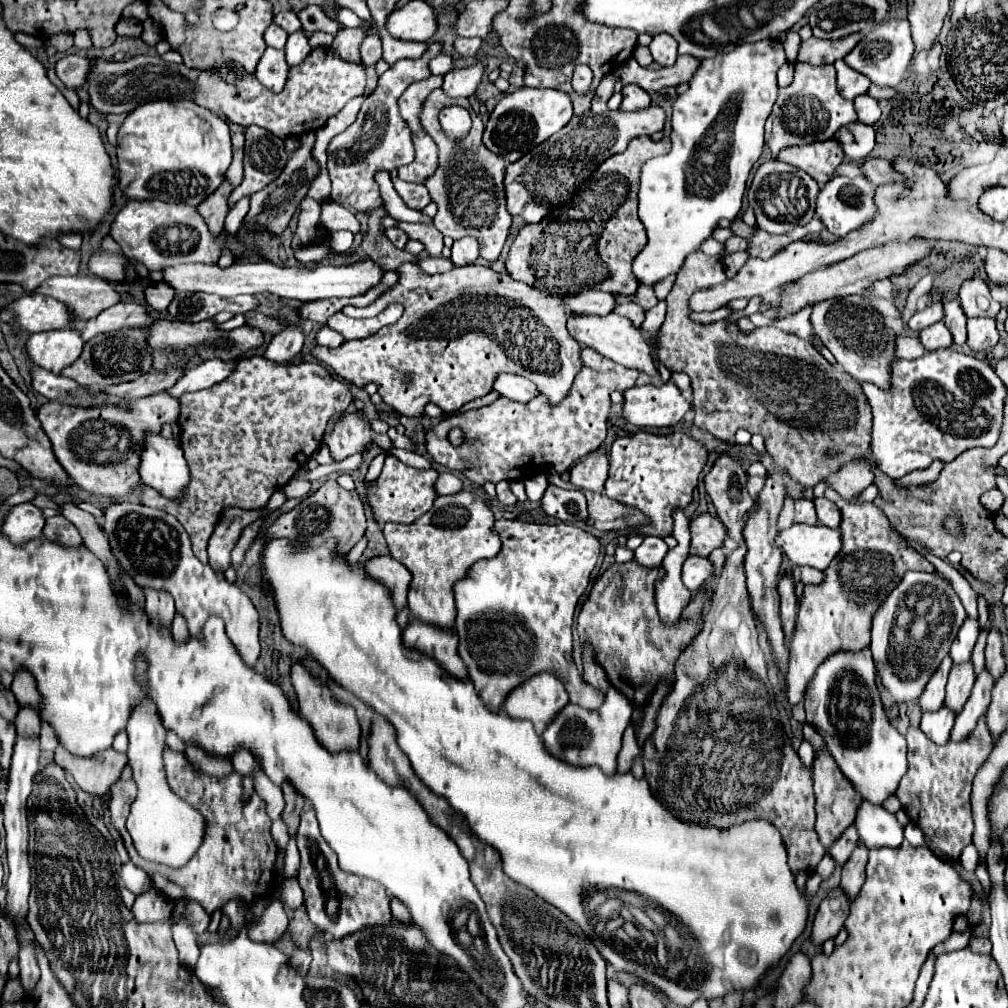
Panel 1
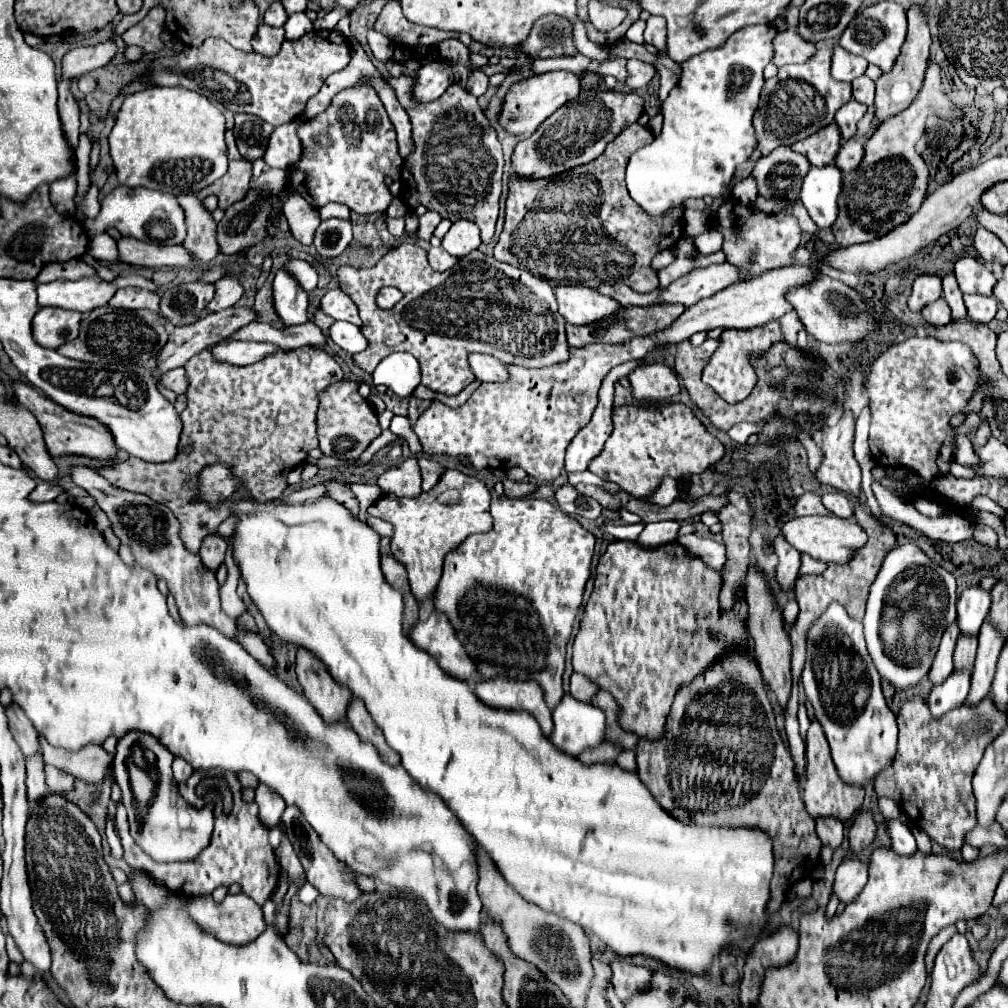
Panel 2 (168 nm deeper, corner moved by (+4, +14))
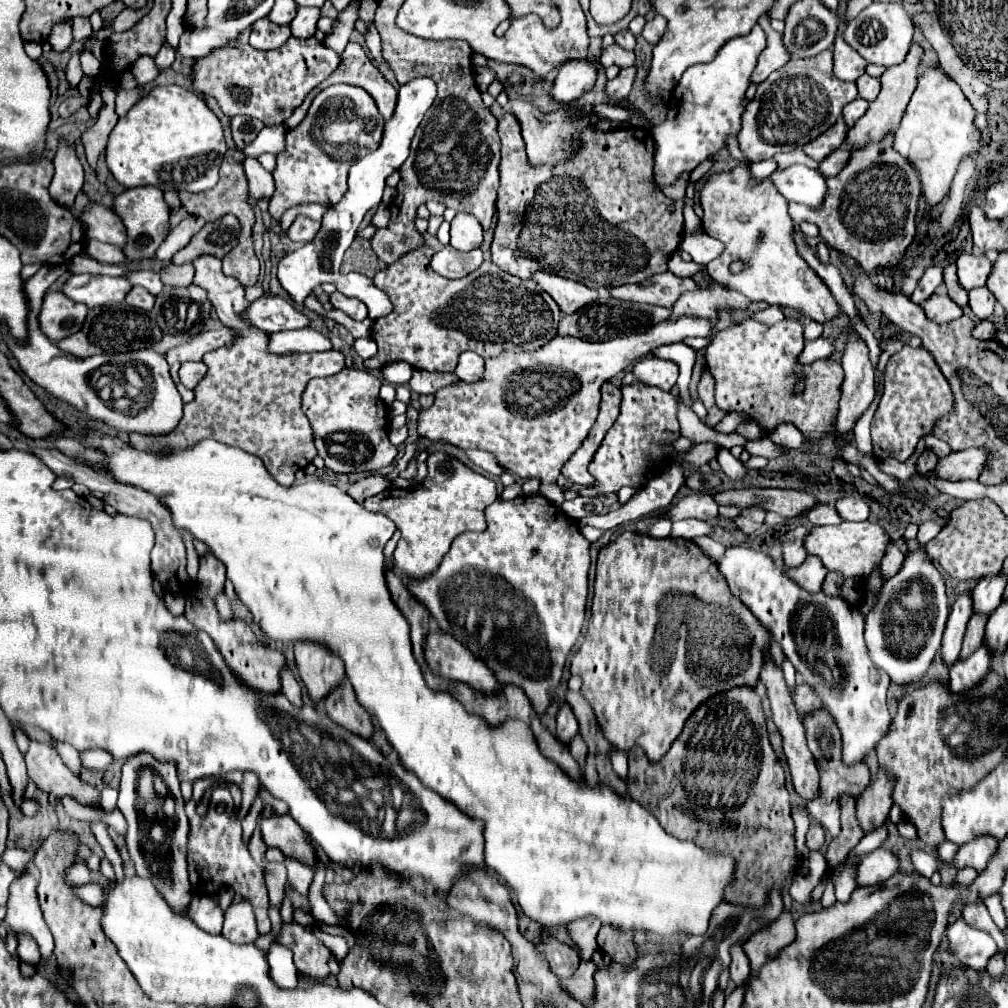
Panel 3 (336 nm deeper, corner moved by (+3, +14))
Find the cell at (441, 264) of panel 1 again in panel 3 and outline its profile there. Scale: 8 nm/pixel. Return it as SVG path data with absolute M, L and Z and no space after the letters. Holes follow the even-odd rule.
M444 246L432 256L430 266L448 278L462 278L474 272L482 264L482 252L476 248L472 252L456 252L452 246Z

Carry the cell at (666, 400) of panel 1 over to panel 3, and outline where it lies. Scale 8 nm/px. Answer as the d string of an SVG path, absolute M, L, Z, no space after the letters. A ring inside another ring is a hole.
M648 356L634 364L634 376L642 384L656 386L664 392L670 392L678 380L678 366L670 360Z

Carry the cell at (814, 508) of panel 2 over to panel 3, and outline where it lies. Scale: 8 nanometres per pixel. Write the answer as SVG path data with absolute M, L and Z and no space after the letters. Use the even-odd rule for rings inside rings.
M816 504L812 510L808 510L806 518L812 526L826 526L826 524L840 524L842 522L842 518L838 516L838 512L832 504Z

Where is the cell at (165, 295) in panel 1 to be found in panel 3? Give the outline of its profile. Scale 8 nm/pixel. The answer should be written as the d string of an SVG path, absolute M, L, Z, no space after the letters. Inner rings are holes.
M166 264L160 270L160 278L164 286L188 286L192 284L192 276L194 276L194 268L190 264Z

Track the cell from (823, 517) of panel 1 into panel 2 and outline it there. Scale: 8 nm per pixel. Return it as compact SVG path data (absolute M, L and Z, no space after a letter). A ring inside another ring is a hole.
M841 492L825 494L823 496L823 504L827 504L827 508L839 518L853 518L853 514L855 514L855 508L853 508L851 500Z

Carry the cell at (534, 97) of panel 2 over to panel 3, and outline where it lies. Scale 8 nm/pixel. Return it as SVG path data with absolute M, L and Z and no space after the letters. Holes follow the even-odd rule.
M568 60L562 64L550 96L554 102L570 104L578 100L584 92L592 90L596 82L596 66L592 66L588 60Z

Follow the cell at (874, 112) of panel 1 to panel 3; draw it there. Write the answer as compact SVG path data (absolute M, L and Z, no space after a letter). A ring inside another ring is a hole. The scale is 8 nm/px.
M862 74L858 80L856 80L856 86L858 86L858 96L864 98L864 100L874 100L880 92L880 80L878 78L872 78L868 74Z

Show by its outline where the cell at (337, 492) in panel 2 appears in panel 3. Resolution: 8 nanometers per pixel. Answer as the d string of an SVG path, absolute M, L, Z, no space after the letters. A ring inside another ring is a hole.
M370 474L362 480L358 480L356 484L352 484L352 498L358 502L358 504L364 504L366 498L370 496L376 496L378 492L386 490L390 486L390 482L384 478L384 474Z

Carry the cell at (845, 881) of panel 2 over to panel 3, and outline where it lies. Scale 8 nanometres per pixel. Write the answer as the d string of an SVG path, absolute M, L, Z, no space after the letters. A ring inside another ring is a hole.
M878 848L866 856L862 856L856 864L856 884L858 886L870 886L870 884L880 884L896 872L898 860L892 852L886 848Z

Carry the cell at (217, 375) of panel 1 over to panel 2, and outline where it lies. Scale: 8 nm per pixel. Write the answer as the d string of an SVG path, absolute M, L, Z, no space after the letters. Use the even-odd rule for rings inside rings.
M229 342L229 344L215 346L211 352L221 362L245 366L245 364L255 364L265 356L279 352L279 348L267 342Z

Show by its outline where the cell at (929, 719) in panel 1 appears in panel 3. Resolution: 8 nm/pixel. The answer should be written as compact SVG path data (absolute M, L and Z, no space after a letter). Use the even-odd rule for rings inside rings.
M982 646L970 658L956 660L956 664L952 664L948 688L954 694L968 692L976 688L988 672L990 672L990 656L988 650Z

